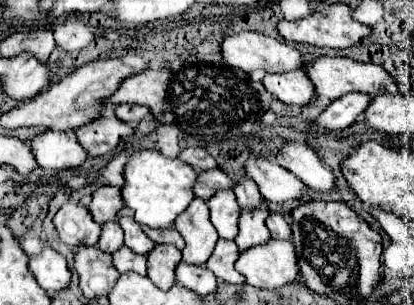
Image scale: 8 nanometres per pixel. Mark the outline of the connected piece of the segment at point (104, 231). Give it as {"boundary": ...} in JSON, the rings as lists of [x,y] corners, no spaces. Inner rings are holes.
{"boundary":[[[109,221],[101,227],[101,237],[97,247],[105,253],[113,253],[115,249],[119,249],[123,245],[123,229],[119,227],[117,221]]]}

